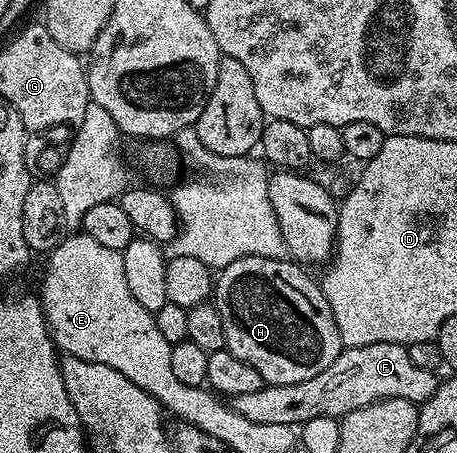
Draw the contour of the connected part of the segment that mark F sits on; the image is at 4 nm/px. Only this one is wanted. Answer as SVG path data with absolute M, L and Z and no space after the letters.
M388 342L365 344L344 348L337 360L333 360L333 364L325 368L325 372L313 376L313 380L280 386L264 384L258 392L230 399L229 405L256 424L285 424L299 428L309 420L317 420L317 416L344 418L349 412L365 408L365 404L373 404L377 400L396 398L422 404L431 399L439 384L436 371L413 364L406 346Z

